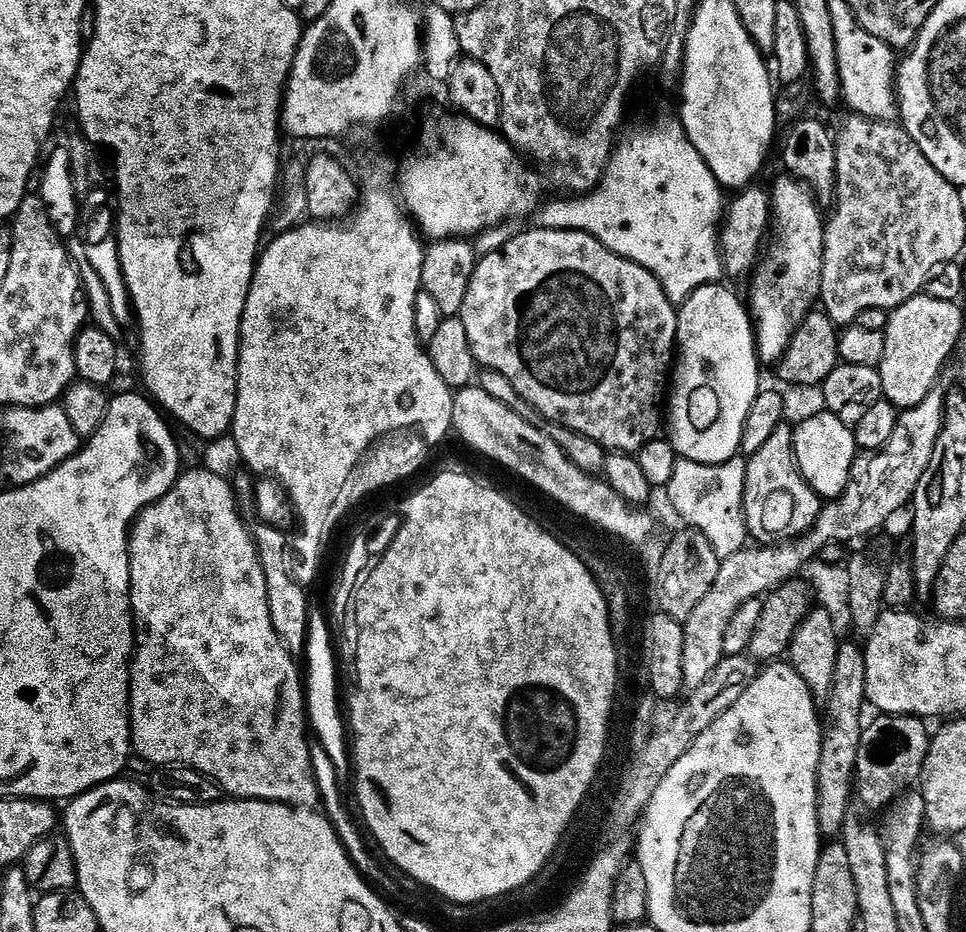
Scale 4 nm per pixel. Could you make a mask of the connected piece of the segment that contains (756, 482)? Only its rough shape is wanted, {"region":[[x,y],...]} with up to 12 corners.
{"region":[[780,423],[746,460],[743,518],[756,542],[815,526],[820,495]]}

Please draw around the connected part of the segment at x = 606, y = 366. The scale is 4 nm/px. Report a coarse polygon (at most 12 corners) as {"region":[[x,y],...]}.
{"region":[[533,226],[477,259],[536,290],[515,395],[609,453],[662,432],[677,305],[598,238]]}

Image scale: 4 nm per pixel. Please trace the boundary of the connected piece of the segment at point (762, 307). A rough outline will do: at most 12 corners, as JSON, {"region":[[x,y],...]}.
{"region":[[802,180],[770,187],[771,240],[751,273],[765,365],[820,295],[825,219]]}

